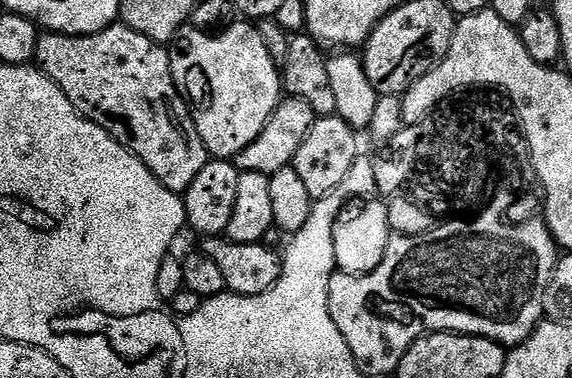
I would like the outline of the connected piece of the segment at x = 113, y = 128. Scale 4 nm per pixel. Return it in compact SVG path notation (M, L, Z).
M118 21L111 26L105 27L103 31L98 31L94 35L39 34L34 57L40 70L61 89L64 97L68 97L68 101L72 101L72 105L85 119L91 119L96 125L100 125L120 145L128 148L169 191L185 193L188 185L192 185L192 181L196 181L196 176L200 174L200 169L204 169L204 165L210 162L212 156L210 152L206 150L204 141L200 141L200 133L194 124L194 116L191 108L188 106L186 100L182 98L182 94L178 92L178 87L174 83L172 69L170 68L170 51L167 50L163 44L154 43L148 37L144 37L144 33L136 33L136 29L127 27L125 23Z

